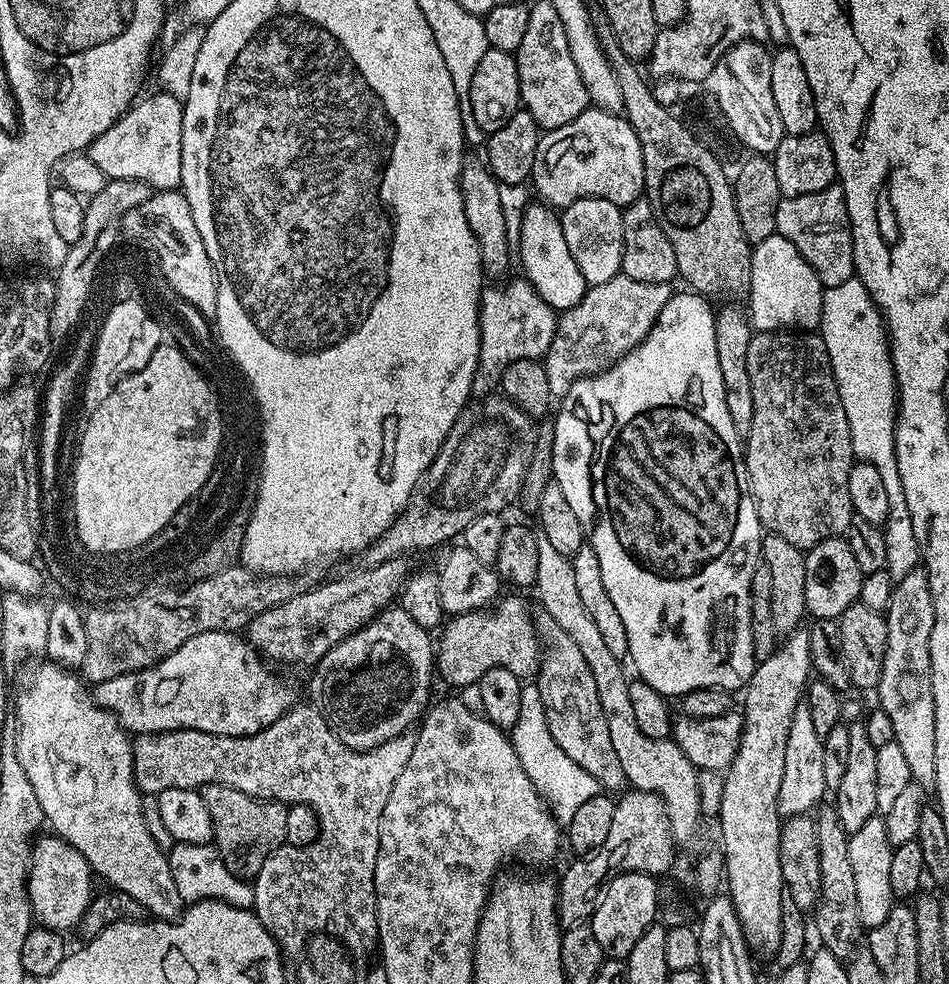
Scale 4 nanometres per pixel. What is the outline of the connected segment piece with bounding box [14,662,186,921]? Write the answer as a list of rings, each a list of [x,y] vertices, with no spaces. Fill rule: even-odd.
[[[43,663],[29,674],[20,701],[17,704],[15,701],[14,724],[16,720],[16,753],[34,786],[34,794],[38,794],[47,827],[74,846],[74,850],[86,858],[93,873],[108,883],[105,885],[109,889],[130,894],[130,898],[142,902],[149,917],[178,920],[186,903],[178,894],[169,853],[158,846],[146,824],[146,801],[134,774],[133,737],[124,731],[114,713],[96,704],[89,685],[75,671],[59,664]]]

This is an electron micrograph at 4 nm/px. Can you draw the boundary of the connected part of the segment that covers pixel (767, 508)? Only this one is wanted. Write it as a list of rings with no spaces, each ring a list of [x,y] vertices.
[[[785,330],[783,332],[756,332],[750,342],[750,351],[746,354],[746,366],[750,370],[750,386],[754,390],[754,418],[750,422],[750,430],[746,434],[744,461],[748,471],[748,485],[752,488],[752,497],[756,499],[756,509],[761,525],[771,535],[786,538],[786,542],[794,542],[794,546],[805,550],[813,548],[831,536],[843,537],[852,524],[854,515],[850,502],[850,470],[854,463],[852,439],[850,438],[850,422],[846,422],[846,410],[842,410],[842,398],[838,394],[836,379],[830,366],[830,354],[826,354],[826,342],[818,335],[810,332]]]

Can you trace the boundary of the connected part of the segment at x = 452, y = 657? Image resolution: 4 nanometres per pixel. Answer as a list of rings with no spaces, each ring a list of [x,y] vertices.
[[[506,596],[491,610],[461,612],[443,625],[440,640],[438,636],[438,672],[454,687],[479,685],[486,670],[495,668],[505,668],[521,678],[535,677],[539,673],[542,641],[536,630],[534,612],[528,609],[522,597]]]

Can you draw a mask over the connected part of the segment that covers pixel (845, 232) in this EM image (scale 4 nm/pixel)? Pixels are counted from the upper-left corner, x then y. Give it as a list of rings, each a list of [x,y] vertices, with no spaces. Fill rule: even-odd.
[[[839,183],[831,184],[826,190],[818,190],[814,194],[783,197],[776,215],[776,231],[779,236],[798,246],[798,254],[802,254],[802,258],[814,266],[825,288],[853,279],[856,267],[852,227],[846,210],[846,194]]]

